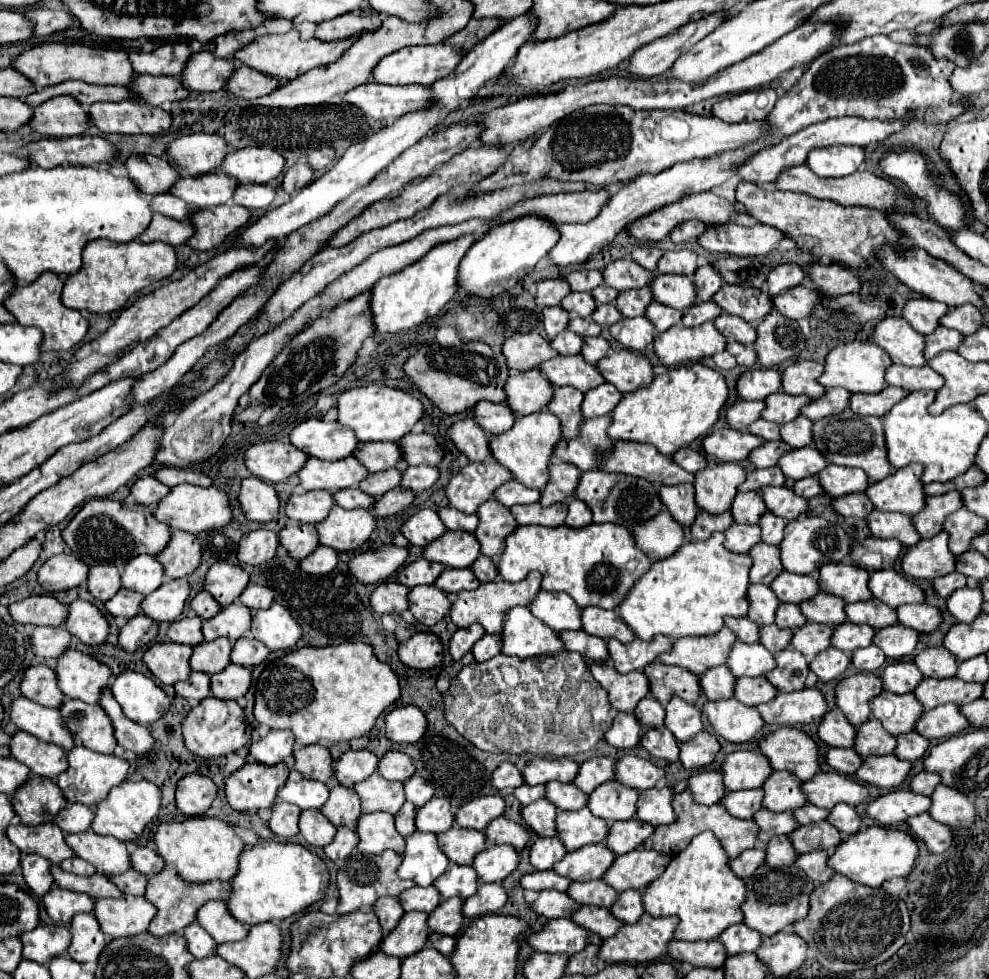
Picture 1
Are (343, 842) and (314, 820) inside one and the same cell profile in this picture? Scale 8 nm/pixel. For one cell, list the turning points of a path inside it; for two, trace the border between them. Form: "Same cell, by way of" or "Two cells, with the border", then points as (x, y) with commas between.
Two cells, with the border (324, 847), (333, 841), (333, 838), (335, 838), (335, 834), (337, 833), (338, 827)

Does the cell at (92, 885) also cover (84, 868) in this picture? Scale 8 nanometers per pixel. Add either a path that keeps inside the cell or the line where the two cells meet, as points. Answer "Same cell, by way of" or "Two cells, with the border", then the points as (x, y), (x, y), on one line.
Two cells, with the border (59, 865), (63, 870), (65, 870), (65, 872), (70, 872), (71, 874), (76, 874), (77, 876), (93, 876), (93, 874), (97, 873)

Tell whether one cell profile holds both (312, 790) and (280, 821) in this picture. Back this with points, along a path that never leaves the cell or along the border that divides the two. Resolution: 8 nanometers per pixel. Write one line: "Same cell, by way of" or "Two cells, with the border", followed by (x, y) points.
Two cells, with the border (278, 800), (297, 805), (299, 806), (299, 808), (301, 808), (302, 811)

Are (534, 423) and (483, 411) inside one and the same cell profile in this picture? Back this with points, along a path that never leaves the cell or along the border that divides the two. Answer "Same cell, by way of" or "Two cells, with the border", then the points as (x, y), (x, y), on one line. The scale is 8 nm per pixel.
Two cells, with the border (489, 436), (504, 434), (506, 431), (512, 430), (514, 423), (517, 421), (518, 417)

